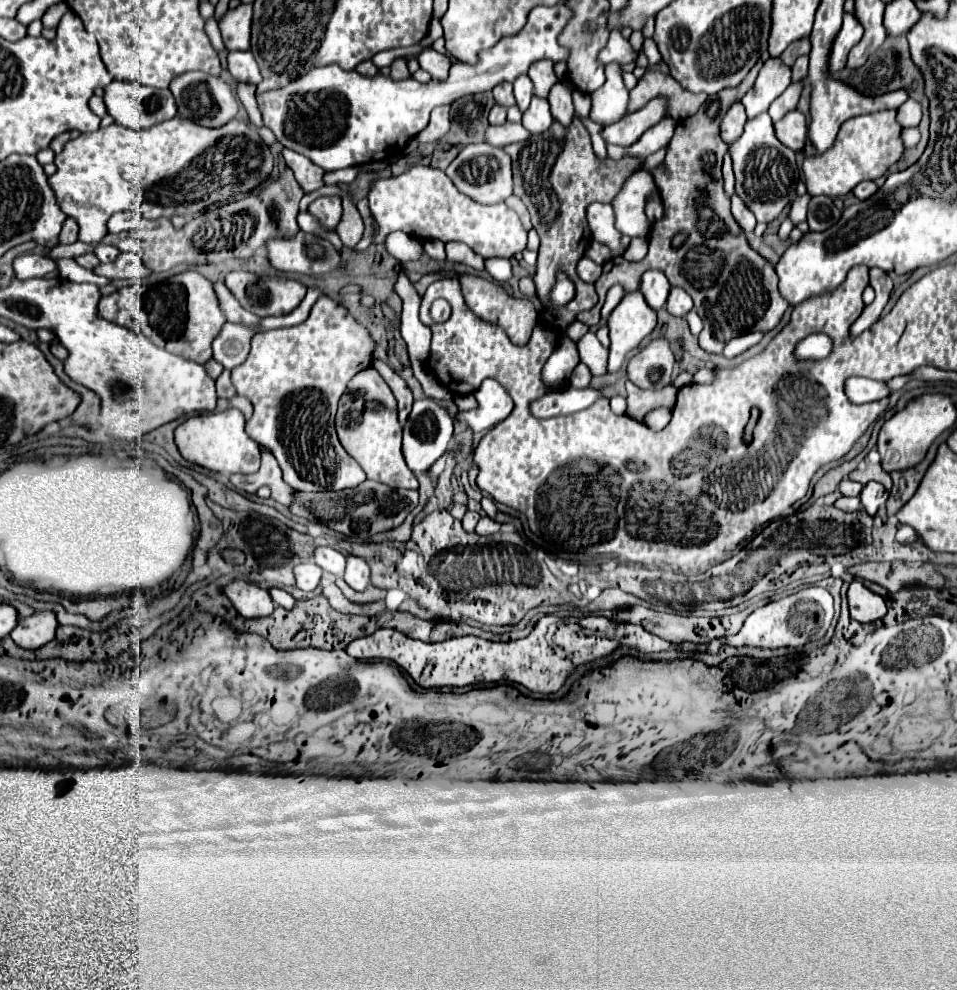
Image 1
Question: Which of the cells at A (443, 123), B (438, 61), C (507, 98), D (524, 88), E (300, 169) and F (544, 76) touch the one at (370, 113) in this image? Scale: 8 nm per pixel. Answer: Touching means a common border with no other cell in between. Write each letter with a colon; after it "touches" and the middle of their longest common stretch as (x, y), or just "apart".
A: touches (430, 116)
B: touches (446, 74)
C: touches (500, 84)
D: touches (518, 76)
E: touches (307, 158)
F: touches (540, 60)

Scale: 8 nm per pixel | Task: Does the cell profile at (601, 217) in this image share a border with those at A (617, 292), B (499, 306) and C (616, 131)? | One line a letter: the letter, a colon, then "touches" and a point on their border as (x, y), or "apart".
A: apart
B: apart
C: apart

